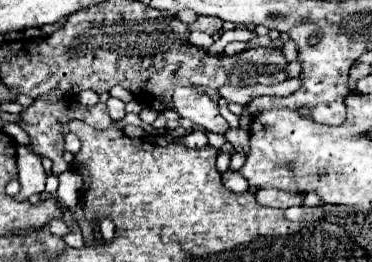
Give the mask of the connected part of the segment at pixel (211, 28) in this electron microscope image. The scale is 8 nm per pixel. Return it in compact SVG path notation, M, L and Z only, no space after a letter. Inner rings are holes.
M200 16L194 24L190 24L190 32L201 30L202 32L206 32L209 35L214 35L217 31L222 29L223 22L219 18L212 16Z

